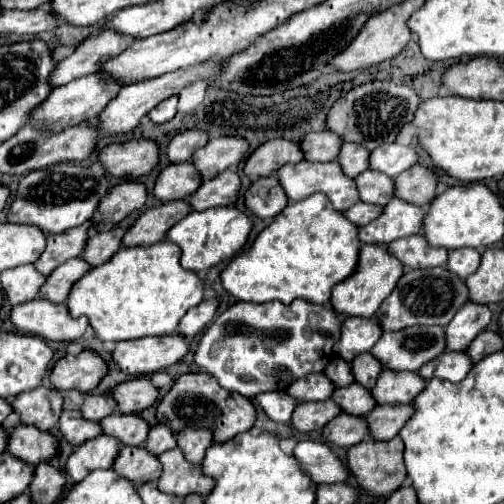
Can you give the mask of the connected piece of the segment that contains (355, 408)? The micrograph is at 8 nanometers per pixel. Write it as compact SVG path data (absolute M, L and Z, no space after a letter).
M359 384L335 388L331 400L341 408L341 412L351 416L365 416L371 408L375 408L375 400L371 400L369 390L359 388Z

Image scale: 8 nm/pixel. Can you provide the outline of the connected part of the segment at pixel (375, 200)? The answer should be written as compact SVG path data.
M365 170L355 178L359 200L367 204L385 206L393 198L393 178L375 170Z

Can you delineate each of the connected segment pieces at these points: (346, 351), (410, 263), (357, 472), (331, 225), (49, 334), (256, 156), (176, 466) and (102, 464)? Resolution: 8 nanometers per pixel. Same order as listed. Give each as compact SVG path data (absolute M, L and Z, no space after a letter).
M345 318L341 324L341 336L333 346L333 352L351 362L357 354L369 352L371 346L379 340L381 328L375 324L375 318Z
M419 234L395 240L387 246L387 250L395 258L399 258L399 262L403 264L405 270L445 266L447 254L449 254L445 248L427 248L427 244L423 244L423 236L419 236Z
M399 436L387 442L375 442L375 440L363 440L347 450L347 468L355 476L357 486L367 492L369 496L389 496L395 492L403 480L405 480L405 468L403 468L403 442Z
M311 194L305 200L289 202L283 212L279 212L265 230L259 232L255 242L239 252L227 268L221 272L223 288L235 296L237 300L245 302L271 302L279 300L283 304L291 304L293 300L301 298L311 304L329 304L331 288L353 274L359 258L361 242L357 238L357 226L345 220L341 212L335 212L323 194Z
M35 298L11 308L11 324L27 336L39 336L49 342L73 342L87 330L87 320L67 316L63 304L49 304L43 298Z
M275 138L275 140L267 140L265 144L261 144L259 148L251 152L243 172L251 180L257 180L263 176L271 176L283 164L295 164L299 160L303 160L303 152L299 144L283 140L283 138Z
M179 448L163 452L159 462L163 466L163 474L157 480L157 488L161 492L179 498L185 498L187 494L199 494L205 498L207 492L211 492L211 480L199 472L197 464L187 462Z
M97 436L75 448L75 452L69 456L65 464L65 472L73 482L79 482L97 468L111 468L117 452L119 442L115 438Z

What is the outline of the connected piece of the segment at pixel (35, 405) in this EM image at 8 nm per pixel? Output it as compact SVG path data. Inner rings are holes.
M39 386L35 390L23 392L15 396L11 402L13 412L19 414L23 424L33 424L39 430L49 430L57 424L61 416L61 406L63 406L63 396L53 390Z

